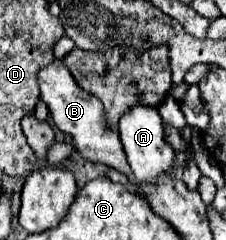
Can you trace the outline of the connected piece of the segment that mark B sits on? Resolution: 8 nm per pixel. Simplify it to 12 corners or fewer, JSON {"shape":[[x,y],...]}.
{"shape":[[63,60],[41,68],[39,90],[77,152],[133,180],[103,104]]}

